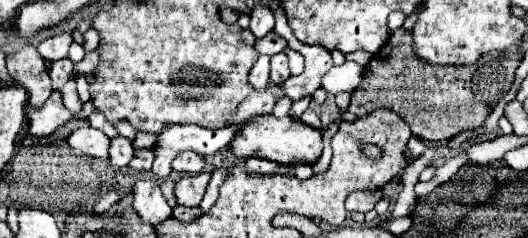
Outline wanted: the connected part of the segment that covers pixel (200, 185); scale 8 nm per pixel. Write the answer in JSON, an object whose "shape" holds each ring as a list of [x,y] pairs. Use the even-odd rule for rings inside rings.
{"shape":[[[202,172],[198,176],[182,176],[178,180],[176,188],[174,188],[174,194],[176,194],[178,204],[180,206],[186,206],[186,208],[200,206],[208,182],[210,182],[210,174],[208,172]]]}

